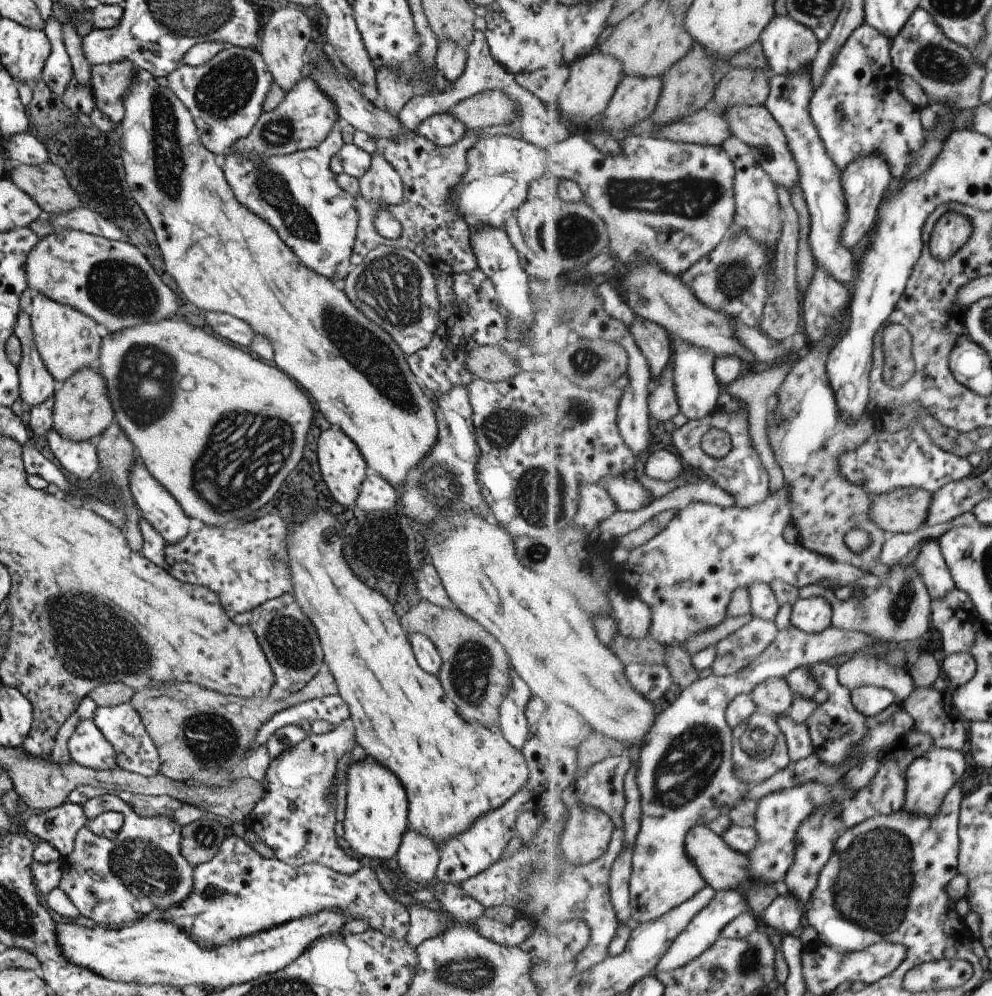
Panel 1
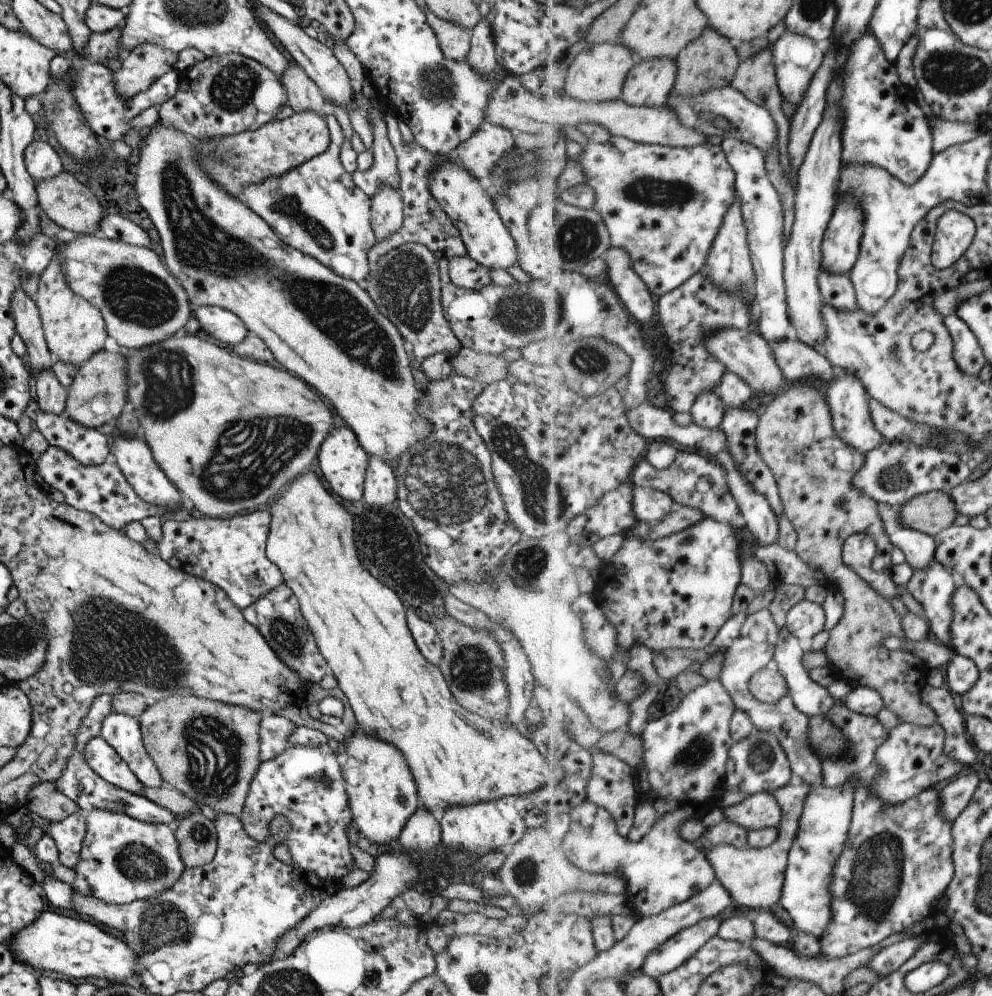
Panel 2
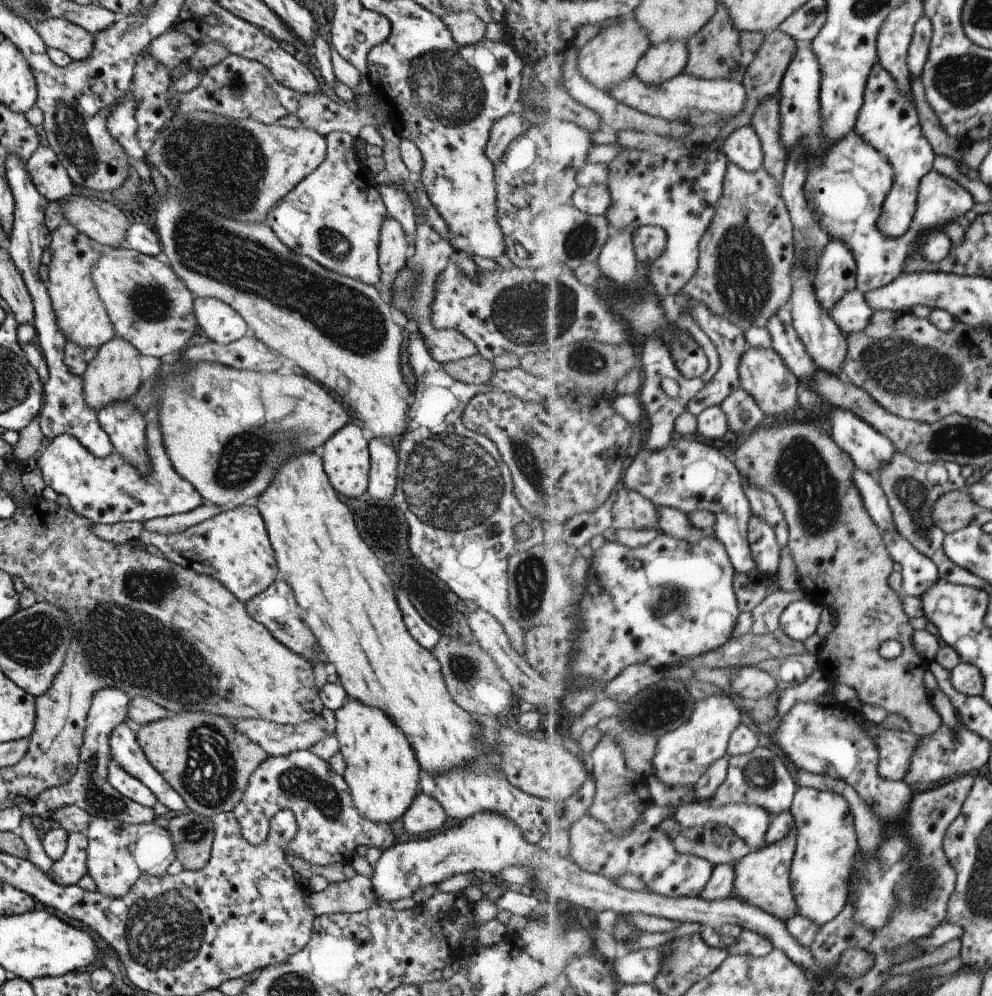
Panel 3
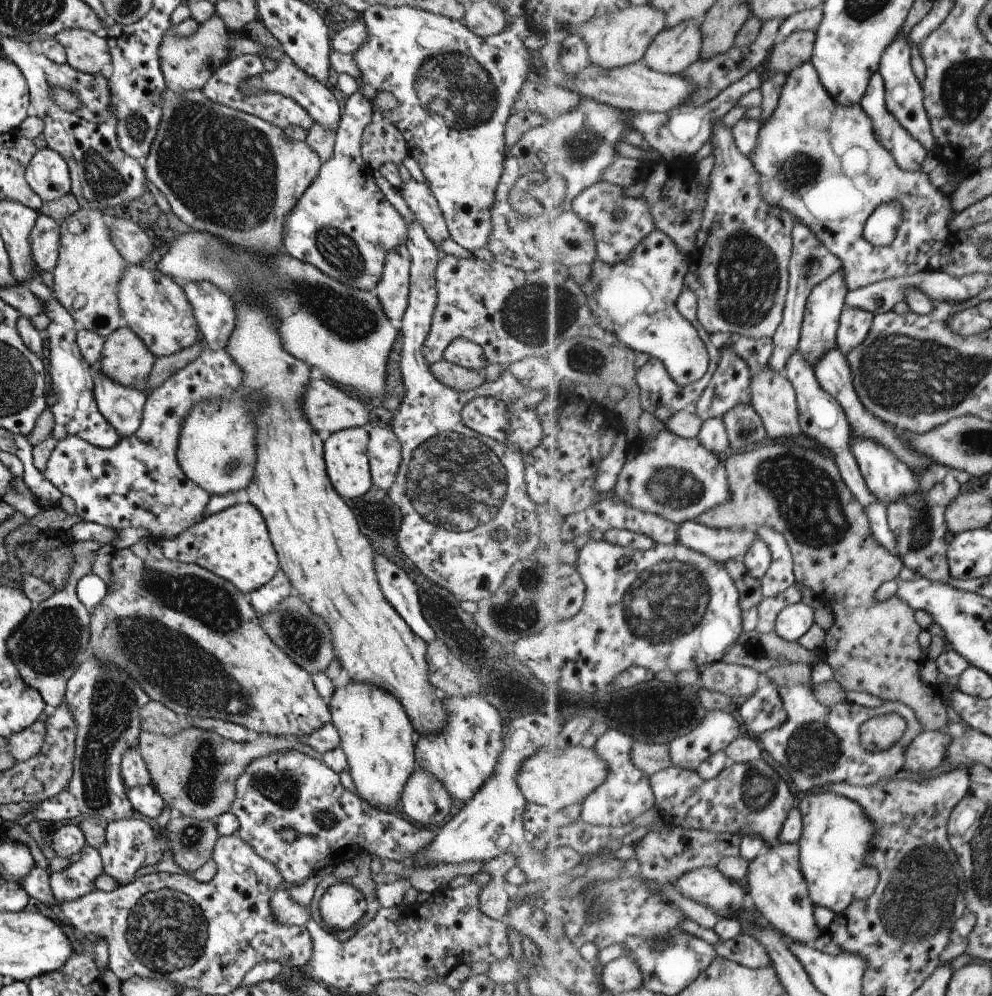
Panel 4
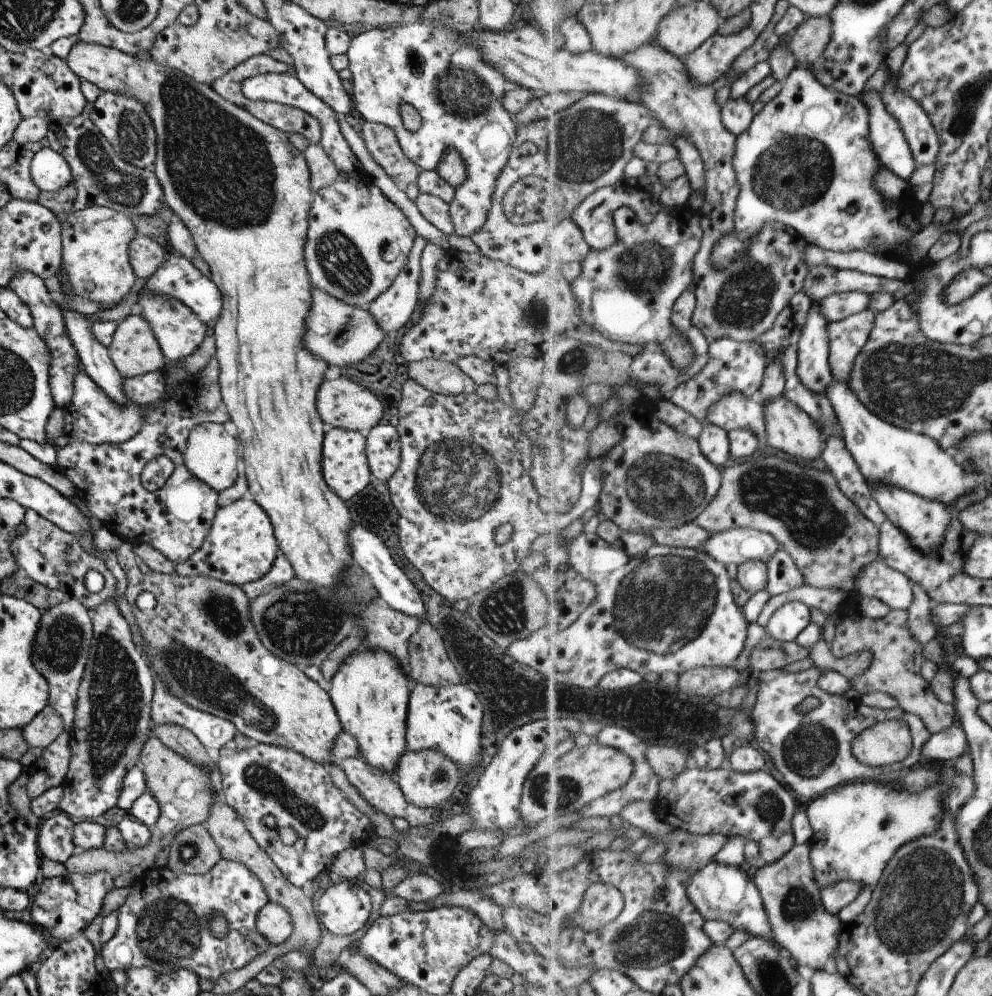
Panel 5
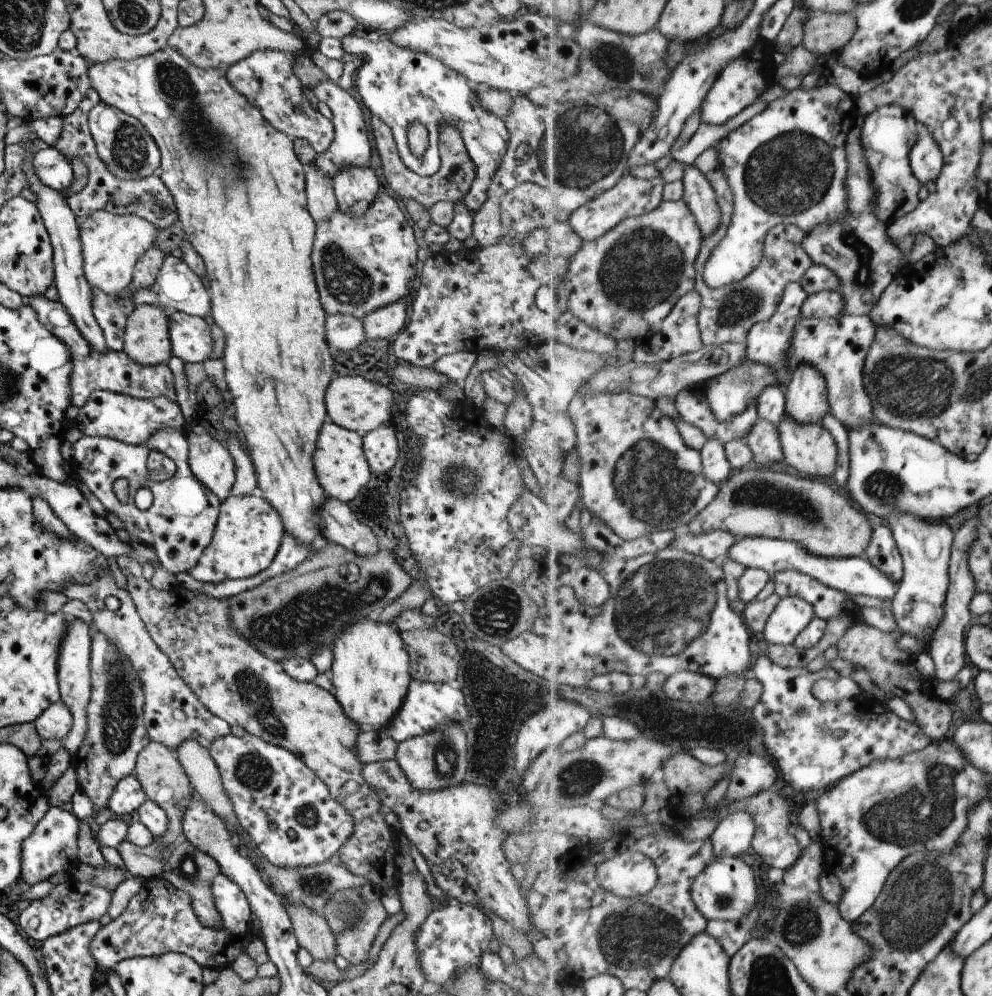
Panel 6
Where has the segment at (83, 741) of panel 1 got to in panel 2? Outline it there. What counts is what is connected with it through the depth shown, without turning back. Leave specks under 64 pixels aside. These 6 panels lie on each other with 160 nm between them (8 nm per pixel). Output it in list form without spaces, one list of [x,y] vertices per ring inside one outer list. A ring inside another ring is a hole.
[[[100,736],[91,739],[84,748],[85,762],[105,782],[130,792],[134,795],[141,795],[142,785],[129,767],[119,755]]]

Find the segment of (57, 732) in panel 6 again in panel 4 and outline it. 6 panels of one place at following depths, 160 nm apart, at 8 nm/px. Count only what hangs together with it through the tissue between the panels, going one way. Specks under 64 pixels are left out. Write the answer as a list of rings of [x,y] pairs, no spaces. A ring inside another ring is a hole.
[[[45,716],[41,717],[31,726],[10,734],[8,739],[8,751],[15,762],[24,761],[37,755],[46,733]]]

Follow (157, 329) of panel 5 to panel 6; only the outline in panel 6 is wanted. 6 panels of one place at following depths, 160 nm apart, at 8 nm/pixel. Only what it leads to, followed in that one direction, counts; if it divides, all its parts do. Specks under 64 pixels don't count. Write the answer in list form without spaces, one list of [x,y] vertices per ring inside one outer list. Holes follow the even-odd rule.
[[[168,312],[170,354],[184,363],[203,363],[212,353],[212,336],[202,318]]]

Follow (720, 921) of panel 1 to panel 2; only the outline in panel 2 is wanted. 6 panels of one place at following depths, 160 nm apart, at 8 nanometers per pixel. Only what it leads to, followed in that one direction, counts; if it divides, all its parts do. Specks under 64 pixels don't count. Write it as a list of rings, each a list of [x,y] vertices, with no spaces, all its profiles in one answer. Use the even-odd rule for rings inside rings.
[[[711,917],[698,922],[691,928],[683,929],[650,952],[640,971],[656,980],[669,974],[694,957],[699,949],[717,935],[722,922]]]

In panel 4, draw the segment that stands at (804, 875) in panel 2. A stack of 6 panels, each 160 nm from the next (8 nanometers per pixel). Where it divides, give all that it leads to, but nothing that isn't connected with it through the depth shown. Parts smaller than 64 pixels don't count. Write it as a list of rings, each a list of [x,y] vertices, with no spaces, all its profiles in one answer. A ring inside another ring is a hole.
[[[833,791],[809,794],[799,806],[803,813],[804,831],[798,843],[810,897],[817,906],[825,906],[841,915],[855,901],[868,899],[878,888],[879,870],[866,861],[876,826],[861,803]]]

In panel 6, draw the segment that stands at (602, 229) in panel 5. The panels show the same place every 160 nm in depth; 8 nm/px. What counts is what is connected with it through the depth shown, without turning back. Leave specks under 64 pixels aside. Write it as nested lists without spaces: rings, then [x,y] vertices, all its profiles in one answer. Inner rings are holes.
[[[626,172],[621,180],[612,189],[580,206],[569,219],[575,232],[584,241],[597,241],[614,229],[621,221],[632,215],[641,216],[655,210],[664,200],[664,186],[666,183],[661,177],[642,179]]]

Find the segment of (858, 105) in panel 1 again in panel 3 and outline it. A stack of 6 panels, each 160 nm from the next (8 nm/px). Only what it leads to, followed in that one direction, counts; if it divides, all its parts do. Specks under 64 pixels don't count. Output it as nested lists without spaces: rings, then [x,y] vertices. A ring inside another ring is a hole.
[[[881,62],[875,64],[868,79],[855,132],[867,144],[887,156],[891,166],[894,166],[894,189],[887,196],[882,217],[878,220],[879,232],[887,238],[907,236],[909,228],[913,227],[921,182],[934,170],[936,156],[929,140],[923,136],[923,128],[913,100],[898,90],[893,74]]]

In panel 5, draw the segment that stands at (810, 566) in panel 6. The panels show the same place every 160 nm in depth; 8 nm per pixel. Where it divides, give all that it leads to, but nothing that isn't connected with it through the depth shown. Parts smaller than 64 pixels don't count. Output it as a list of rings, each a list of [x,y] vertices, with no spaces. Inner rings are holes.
[[[741,527],[712,534],[703,550],[728,567],[741,566],[747,561],[769,563],[781,548],[772,534]],[[882,558],[870,562],[864,569],[861,569],[856,576],[856,591],[863,596],[878,598],[891,610],[908,611],[915,598],[913,581],[906,574],[891,568]]]

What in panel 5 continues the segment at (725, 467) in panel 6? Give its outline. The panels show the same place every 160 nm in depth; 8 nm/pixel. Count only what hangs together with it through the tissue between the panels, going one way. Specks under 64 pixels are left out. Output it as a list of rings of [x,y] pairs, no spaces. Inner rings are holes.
[[[705,424],[698,441],[702,453],[719,468],[723,468],[723,464],[729,462],[732,455],[730,451],[730,433],[723,427]]]

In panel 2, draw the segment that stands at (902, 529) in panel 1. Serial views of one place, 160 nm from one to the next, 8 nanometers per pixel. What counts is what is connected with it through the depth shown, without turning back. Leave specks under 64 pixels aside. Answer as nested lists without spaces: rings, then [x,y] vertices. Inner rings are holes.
[[[943,491],[920,494],[899,510],[907,526],[934,539],[945,529],[953,527],[960,514],[954,498]]]

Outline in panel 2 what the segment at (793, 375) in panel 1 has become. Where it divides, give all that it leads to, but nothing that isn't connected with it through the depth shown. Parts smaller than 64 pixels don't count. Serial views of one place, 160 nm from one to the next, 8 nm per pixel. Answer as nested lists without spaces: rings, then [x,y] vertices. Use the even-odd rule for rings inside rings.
[[[805,381],[793,383],[795,388],[779,392],[775,398],[763,404],[760,419],[756,428],[756,445],[760,457],[773,471],[778,482],[779,492],[784,502],[784,512],[794,524],[798,534],[795,552],[819,573],[822,573],[829,584],[839,590],[846,598],[844,615],[839,624],[830,632],[830,639],[823,651],[829,660],[829,667],[837,680],[844,680],[851,686],[871,687],[882,694],[885,707],[892,710],[901,723],[911,723],[922,727],[938,724],[938,714],[922,699],[922,690],[926,688],[929,666],[913,651],[903,647],[892,651],[882,646],[887,637],[907,638],[902,618],[876,588],[873,588],[864,578],[861,578],[844,561],[844,544],[850,536],[857,533],[867,533],[875,539],[877,554],[872,560],[872,569],[877,576],[885,575],[893,566],[894,543],[887,536],[878,502],[871,498],[862,488],[854,485],[854,478],[863,468],[866,454],[855,447],[849,446],[834,429],[833,415],[830,403],[819,390],[804,384]]]

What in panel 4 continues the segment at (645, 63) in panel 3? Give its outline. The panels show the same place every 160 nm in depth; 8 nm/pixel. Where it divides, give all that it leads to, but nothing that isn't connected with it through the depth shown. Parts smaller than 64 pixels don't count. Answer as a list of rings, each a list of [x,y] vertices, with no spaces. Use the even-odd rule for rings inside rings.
[[[691,19],[677,26],[663,29],[647,49],[646,56],[643,60],[653,70],[660,73],[681,75],[686,68],[694,65],[695,62],[702,58],[703,41],[704,36],[702,34],[701,21]]]

